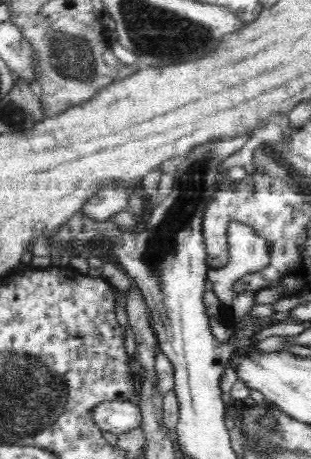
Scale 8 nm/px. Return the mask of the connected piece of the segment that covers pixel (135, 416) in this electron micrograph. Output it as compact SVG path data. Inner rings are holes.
M135 400L101 403L93 411L94 422L104 432L120 434L141 426L142 415Z

